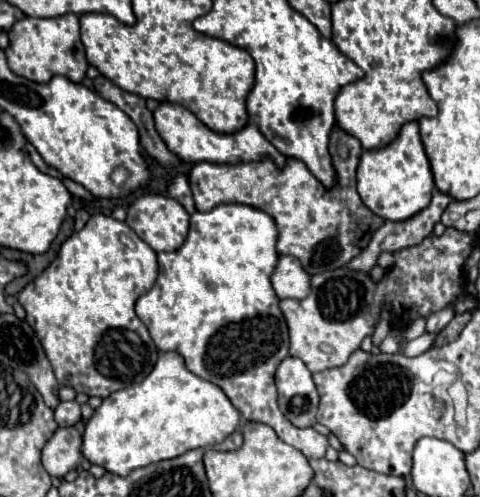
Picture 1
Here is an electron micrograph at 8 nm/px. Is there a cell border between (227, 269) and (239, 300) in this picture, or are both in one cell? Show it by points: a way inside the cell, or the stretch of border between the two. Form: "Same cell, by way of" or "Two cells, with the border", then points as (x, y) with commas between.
Same cell, by way of (237, 283)

